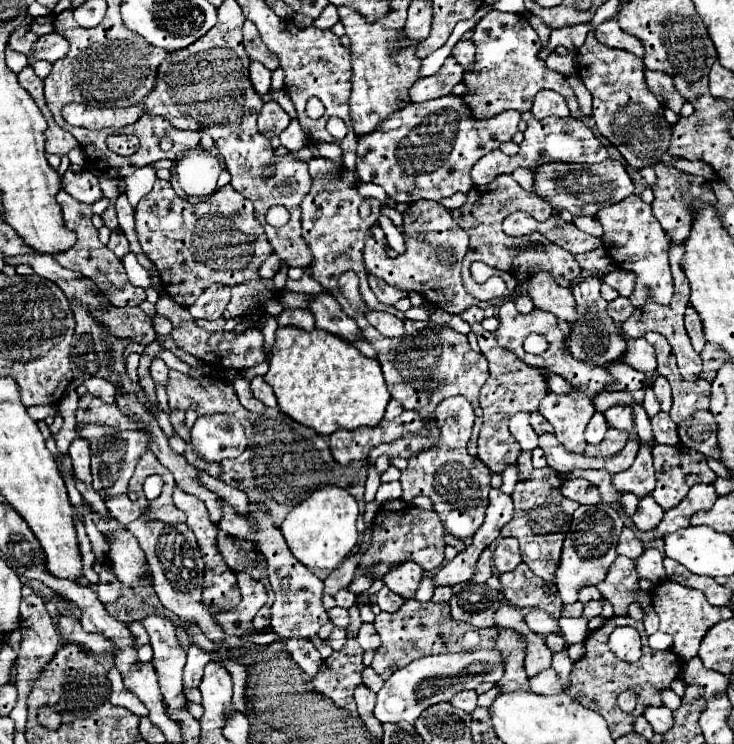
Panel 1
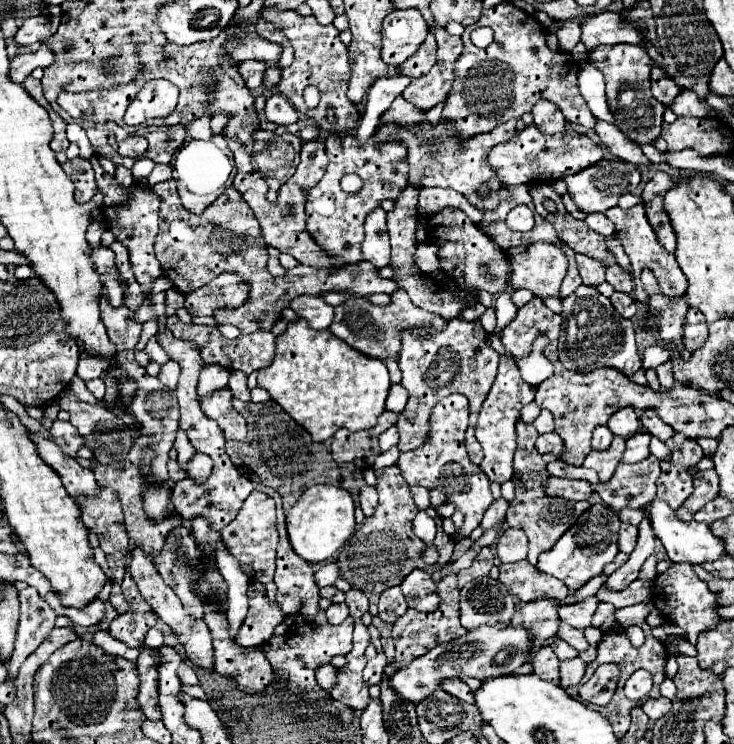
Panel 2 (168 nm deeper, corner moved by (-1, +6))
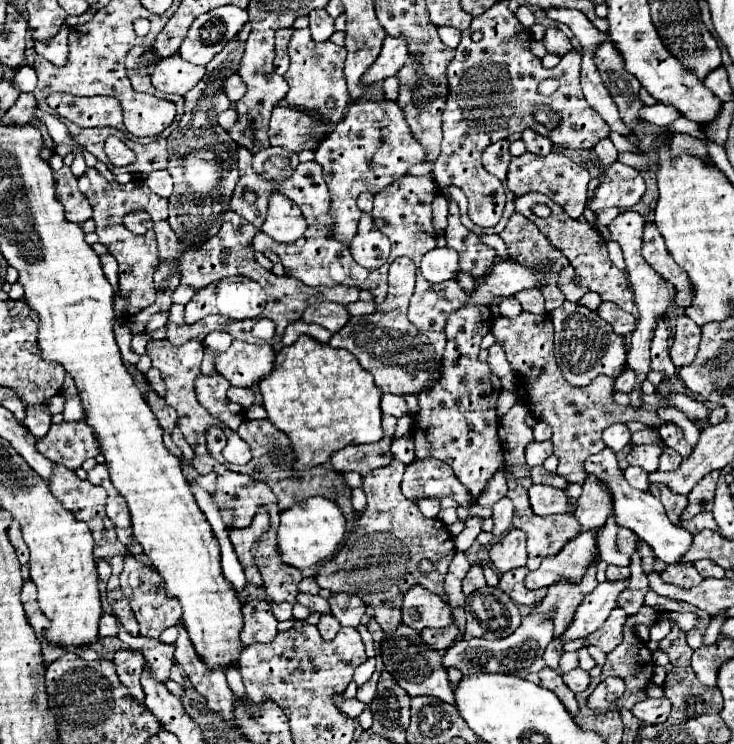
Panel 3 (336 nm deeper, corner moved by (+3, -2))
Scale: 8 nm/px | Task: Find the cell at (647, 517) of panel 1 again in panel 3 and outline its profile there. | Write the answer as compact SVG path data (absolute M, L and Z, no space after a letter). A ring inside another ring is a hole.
M628 578L618 582L604 582L594 588L592 594L588 594L582 604L578 606L572 624L562 634L562 640L574 640L574 638L586 638L594 630L598 630L610 612L618 606L618 596L626 590Z

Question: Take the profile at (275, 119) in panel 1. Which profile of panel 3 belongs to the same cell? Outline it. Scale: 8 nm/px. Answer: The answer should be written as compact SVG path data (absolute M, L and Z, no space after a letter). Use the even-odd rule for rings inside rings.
M276 106L272 110L268 134L272 146L298 152L300 148L318 148L320 140L324 140L330 130L330 124L318 116L288 106Z

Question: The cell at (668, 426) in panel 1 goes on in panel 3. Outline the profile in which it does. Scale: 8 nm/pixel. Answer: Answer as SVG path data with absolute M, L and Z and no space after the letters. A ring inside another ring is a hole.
M628 422L626 426L630 428L634 444L652 444L652 442L658 442L658 446L664 446L664 442L662 442L662 438L660 438L656 428L650 428L650 426L640 424L640 422Z

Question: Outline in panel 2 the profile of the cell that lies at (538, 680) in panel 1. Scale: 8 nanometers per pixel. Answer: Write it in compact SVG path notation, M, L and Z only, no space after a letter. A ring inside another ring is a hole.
M580 658L566 660L560 664L560 686L570 688L570 686L580 684L584 674L586 674L586 662L584 660L580 660Z

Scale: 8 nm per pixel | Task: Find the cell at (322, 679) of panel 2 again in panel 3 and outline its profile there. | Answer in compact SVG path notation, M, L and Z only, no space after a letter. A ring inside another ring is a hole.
M334 694L334 696L332 696L332 702L334 702L344 714L348 714L350 718L358 718L360 712L362 712L364 706L366 706L366 704L362 704L358 698L346 698L344 694Z

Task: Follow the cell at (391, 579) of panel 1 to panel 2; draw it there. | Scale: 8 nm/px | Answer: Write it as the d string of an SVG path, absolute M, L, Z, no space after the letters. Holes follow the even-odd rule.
M414 570L414 574L410 574L400 588L408 600L408 606L418 612L434 612L440 604L436 584L424 570Z

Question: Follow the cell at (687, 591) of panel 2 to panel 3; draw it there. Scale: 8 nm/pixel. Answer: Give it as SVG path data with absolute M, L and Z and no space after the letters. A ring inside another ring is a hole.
M674 564L674 566L668 566L660 578L664 582L670 582L678 588L684 588L684 590L690 590L694 586L698 586L704 578L696 572L696 568L692 564Z

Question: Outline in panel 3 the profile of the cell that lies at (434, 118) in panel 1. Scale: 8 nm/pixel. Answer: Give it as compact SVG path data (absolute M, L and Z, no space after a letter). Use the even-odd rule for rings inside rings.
M498 140L494 144L490 144L484 154L482 154L482 166L494 174L496 178L500 178L502 182L506 180L506 170L508 170L508 162L510 162L510 142L508 140Z

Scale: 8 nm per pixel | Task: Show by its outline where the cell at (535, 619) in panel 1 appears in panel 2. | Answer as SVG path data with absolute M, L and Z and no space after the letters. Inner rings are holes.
M560 622L560 630L558 630L558 636L568 642L570 646L574 646L578 652L586 652L588 650L588 642L584 638L584 632L582 630L576 630L576 628L570 628L566 622Z

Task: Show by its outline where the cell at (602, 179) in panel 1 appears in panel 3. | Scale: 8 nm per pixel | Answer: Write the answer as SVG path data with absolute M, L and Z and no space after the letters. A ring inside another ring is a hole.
M614 162L606 170L604 180L598 184L594 198L588 200L588 208L594 214L598 214L606 208L612 208L612 206L632 208L640 200L644 190L646 190L646 184L638 170L634 170L622 162Z

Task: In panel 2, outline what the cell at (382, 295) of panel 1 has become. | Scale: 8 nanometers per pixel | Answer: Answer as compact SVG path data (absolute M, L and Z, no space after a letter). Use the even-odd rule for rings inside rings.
M174 180L160 182L152 186L156 194L160 194L160 232L156 238L156 256L164 268L164 274L174 282L174 288L182 294L188 294L212 280L212 276L222 274L222 270L214 270L214 262L218 262L218 254L226 250L226 272L242 274L242 278L250 280L250 302L238 310L218 310L214 312L216 324L232 324L240 328L242 334L252 334L258 330L270 332L274 324L280 320L280 314L284 308L290 306L290 302L300 294L312 294L320 296L326 292L352 292L356 296L370 296L376 292L392 294L398 284L394 280L384 280L378 276L378 270L370 266L370 262L350 264L346 268L310 268L298 264L289 270L285 276L274 277L268 268L268 252L266 242L262 242L262 232L258 226L258 220L254 218L254 212L246 202L242 202L240 194L230 188L230 196L220 196L206 214L196 216L188 210L182 210L178 202L178 192L174 186Z

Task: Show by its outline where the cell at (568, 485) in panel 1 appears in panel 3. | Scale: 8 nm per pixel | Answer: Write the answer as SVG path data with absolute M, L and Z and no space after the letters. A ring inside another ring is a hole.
M534 484L534 486L530 486L528 496L530 496L530 504L532 504L534 514L538 514L538 516L566 514L566 512L574 510L566 492L560 488L554 488L554 486Z

